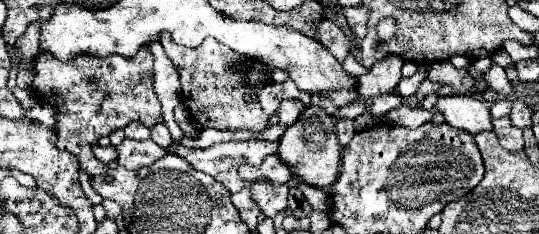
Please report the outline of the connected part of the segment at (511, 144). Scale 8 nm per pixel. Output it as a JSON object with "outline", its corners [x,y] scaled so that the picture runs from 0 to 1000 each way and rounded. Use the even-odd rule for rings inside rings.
{"outline":[[[944,496],[915,504],[915,564],[922,573],[933,632],[952,650],[970,641],[970,564],[967,547],[952,547],[952,530],[944,530]]]}

